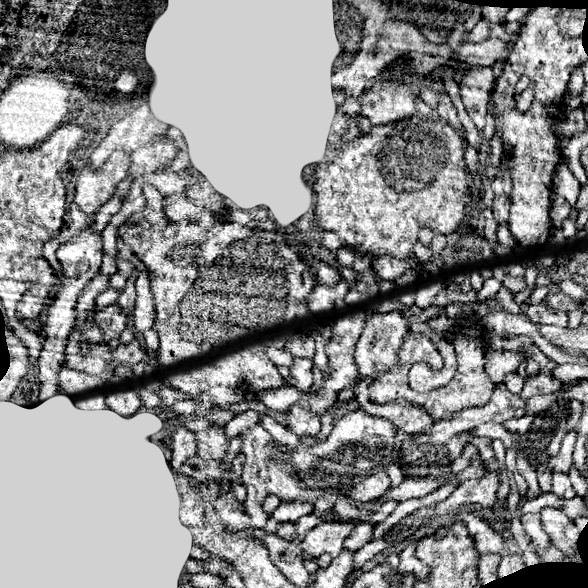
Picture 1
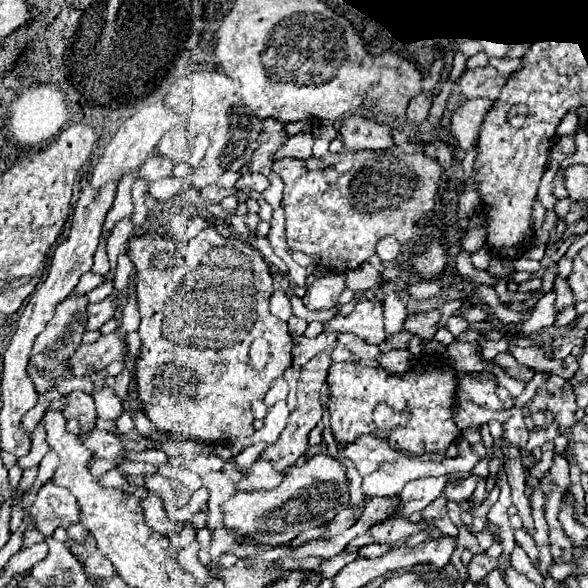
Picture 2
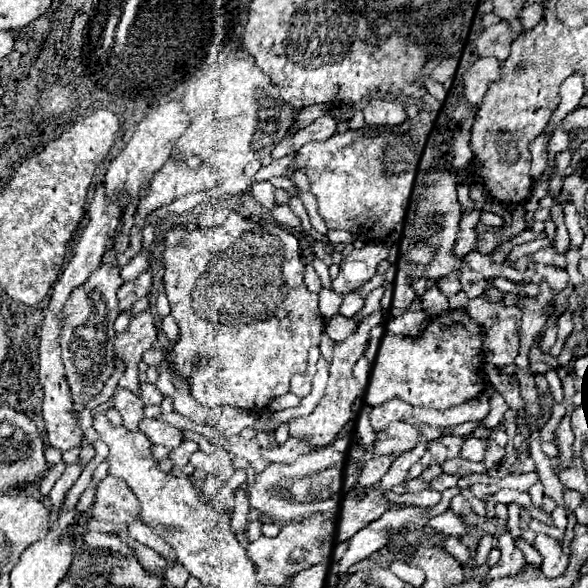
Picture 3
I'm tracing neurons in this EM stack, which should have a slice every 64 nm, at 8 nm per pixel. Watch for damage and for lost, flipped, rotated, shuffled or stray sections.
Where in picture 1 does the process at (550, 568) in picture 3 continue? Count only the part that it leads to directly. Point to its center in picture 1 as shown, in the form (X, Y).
(564, 534)

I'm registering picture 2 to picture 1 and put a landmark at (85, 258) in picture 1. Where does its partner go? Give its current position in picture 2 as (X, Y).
(77, 259)

